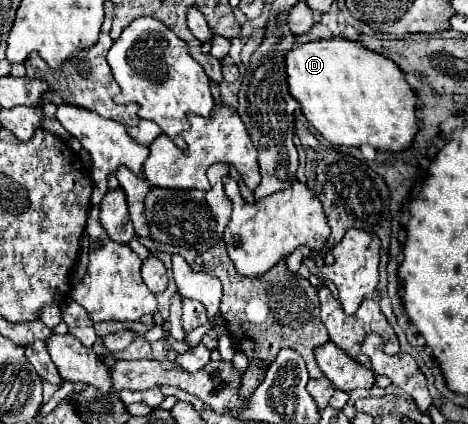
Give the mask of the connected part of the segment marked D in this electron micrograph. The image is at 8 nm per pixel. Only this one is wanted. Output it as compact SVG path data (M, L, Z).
M320 39L296 45L292 51L288 51L286 71L290 95L302 105L304 117L326 141L348 147L360 147L368 143L374 149L384 151L404 151L410 147L418 131L418 119L414 115L416 99L414 91L404 81L402 71L392 59L386 59L384 55L378 55L352 41Z

